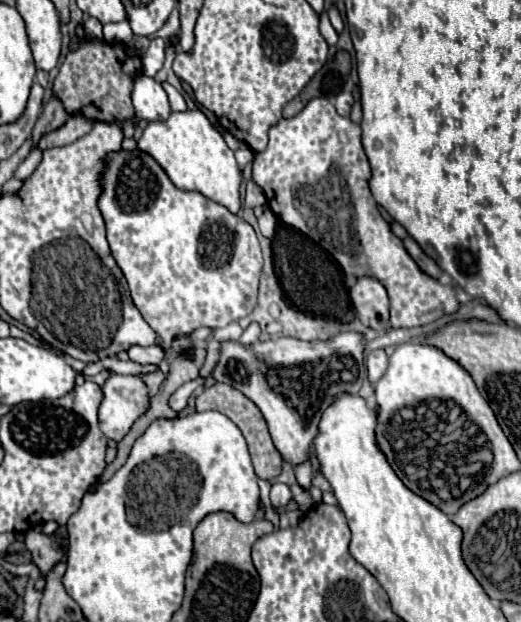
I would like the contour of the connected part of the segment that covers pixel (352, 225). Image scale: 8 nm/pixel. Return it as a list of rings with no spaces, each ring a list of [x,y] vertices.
[[[313,98],[297,116],[281,118],[281,122],[273,124],[269,130],[267,148],[263,152],[257,152],[253,160],[253,182],[261,186],[269,208],[279,220],[301,230],[305,236],[321,244],[347,274],[369,274],[387,288],[391,300],[391,324],[395,328],[429,324],[443,314],[455,312],[459,308],[459,300],[455,298],[453,286],[443,286],[431,276],[423,274],[403,248],[403,242],[391,232],[389,224],[379,214],[367,186],[369,174],[369,162],[361,146],[361,126],[351,122],[349,118],[339,116],[335,106],[327,98]]]

